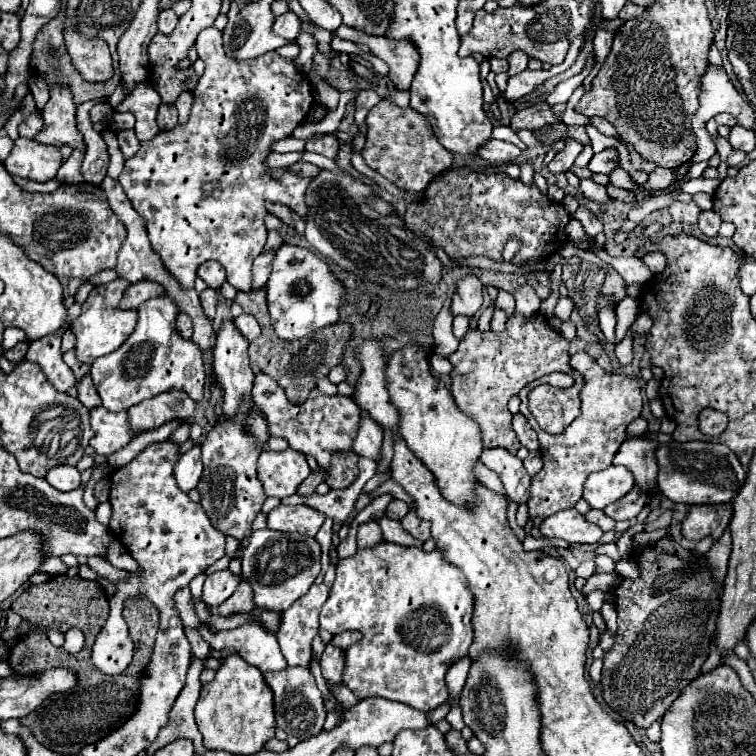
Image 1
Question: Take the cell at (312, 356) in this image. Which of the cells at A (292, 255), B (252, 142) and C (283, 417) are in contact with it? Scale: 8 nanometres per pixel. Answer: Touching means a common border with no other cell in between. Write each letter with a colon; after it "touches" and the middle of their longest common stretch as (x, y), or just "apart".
A: touches (274, 327)
B: touches (246, 291)
C: touches (284, 390)

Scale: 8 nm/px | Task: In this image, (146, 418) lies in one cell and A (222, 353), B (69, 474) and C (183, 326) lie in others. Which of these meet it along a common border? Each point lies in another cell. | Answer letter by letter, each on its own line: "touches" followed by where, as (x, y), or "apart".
A: apart
B: apart
C: apart

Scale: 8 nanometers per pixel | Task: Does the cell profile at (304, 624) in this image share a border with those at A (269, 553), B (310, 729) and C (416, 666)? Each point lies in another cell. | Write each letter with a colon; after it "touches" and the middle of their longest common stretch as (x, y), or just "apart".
A: touches (298, 597)
B: touches (299, 666)
C: touches (321, 608)

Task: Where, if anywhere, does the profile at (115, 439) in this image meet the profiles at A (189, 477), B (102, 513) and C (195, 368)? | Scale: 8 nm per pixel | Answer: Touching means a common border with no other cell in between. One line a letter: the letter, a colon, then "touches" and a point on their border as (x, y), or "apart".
A: apart
B: apart
C: touches (109, 409)

